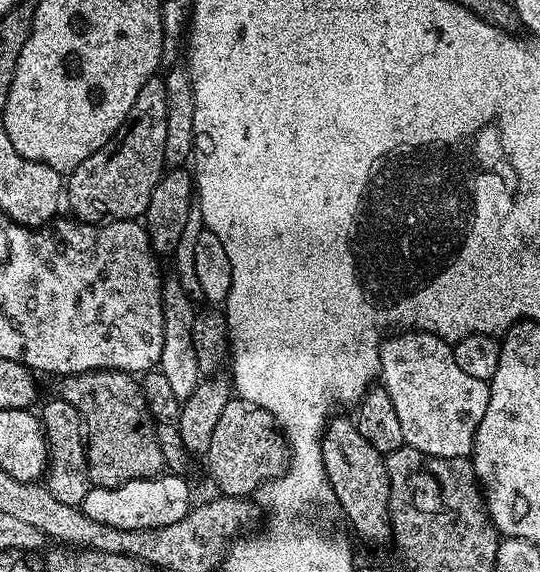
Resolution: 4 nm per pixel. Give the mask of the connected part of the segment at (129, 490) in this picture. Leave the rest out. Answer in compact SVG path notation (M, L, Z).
M160 474L153 478L125 482L116 488L92 487L81 505L83 513L93 522L115 526L117 530L149 530L181 522L193 507L191 488L184 477Z

